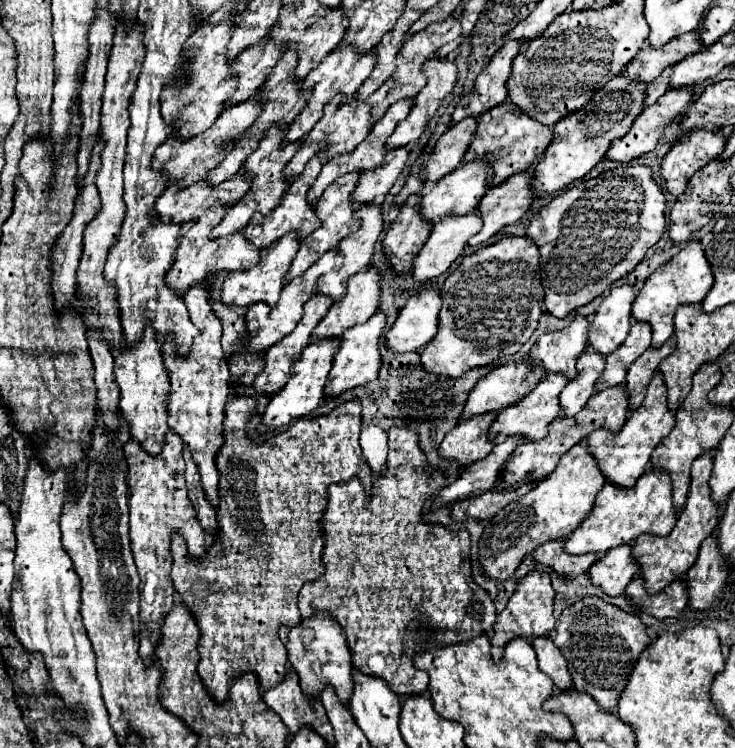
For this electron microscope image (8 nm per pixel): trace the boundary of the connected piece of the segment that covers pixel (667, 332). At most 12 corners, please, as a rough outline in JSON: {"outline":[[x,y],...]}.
{"outline":[[698,241],[658,267],[632,317],[652,347],[674,333],[678,305],[698,305],[714,283]]}

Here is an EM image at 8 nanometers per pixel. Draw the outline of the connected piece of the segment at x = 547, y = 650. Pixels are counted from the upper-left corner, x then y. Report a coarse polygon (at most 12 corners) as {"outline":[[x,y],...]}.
{"outline":[[548,637],[532,639],[540,669],[558,691],[572,689],[566,659]]}

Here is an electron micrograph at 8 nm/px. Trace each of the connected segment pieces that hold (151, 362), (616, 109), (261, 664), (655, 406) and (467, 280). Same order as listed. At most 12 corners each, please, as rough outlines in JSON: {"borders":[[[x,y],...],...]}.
{"borders":[[[152,327],[112,351],[130,439],[160,455],[168,375]],[[624,73],[558,121],[530,187],[548,197],[584,179],[642,111]],[[230,397],[220,539],[172,535],[218,703],[284,679],[282,625],[324,575],[328,485],[372,473],[360,401],[262,445]],[[664,379],[618,435],[596,429],[588,453],[608,483],[628,489],[672,431]],[[504,237],[440,289],[428,373],[458,379],[532,337],[536,245]]]}

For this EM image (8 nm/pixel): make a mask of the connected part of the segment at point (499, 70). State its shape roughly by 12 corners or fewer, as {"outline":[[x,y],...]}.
{"outline":[[518,41],[494,53],[474,89],[454,107],[452,123],[478,119],[506,101]]}

